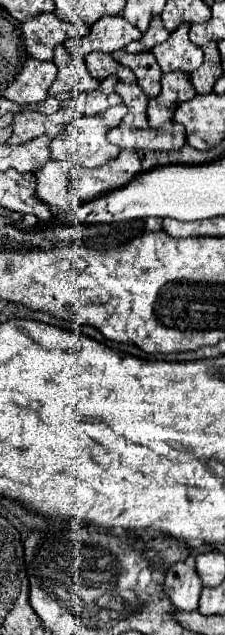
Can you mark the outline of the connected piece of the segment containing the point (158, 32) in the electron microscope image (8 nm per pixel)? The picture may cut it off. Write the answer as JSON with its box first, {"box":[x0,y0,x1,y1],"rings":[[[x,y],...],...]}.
{"box":[126,17,170,53],"rings":[[[154,17],[154,19],[150,21],[148,31],[142,35],[142,39],[132,41],[130,45],[126,45],[126,51],[130,51],[130,53],[142,53],[142,51],[150,51],[154,45],[158,45],[158,43],[166,41],[166,39],[168,39],[168,35],[170,35],[170,33],[164,29],[164,25],[162,25],[160,17]]]}

